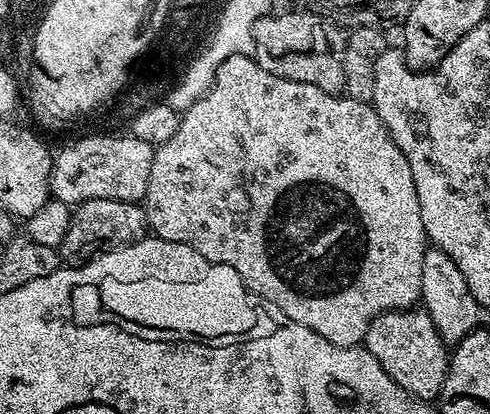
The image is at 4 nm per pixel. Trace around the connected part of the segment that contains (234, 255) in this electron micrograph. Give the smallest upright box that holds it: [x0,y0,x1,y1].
[142,54,429,347]

